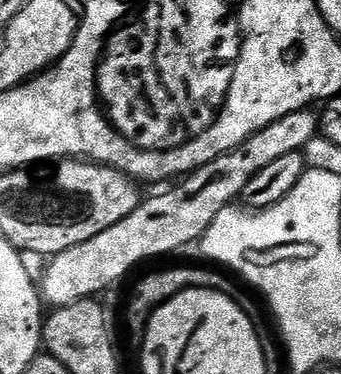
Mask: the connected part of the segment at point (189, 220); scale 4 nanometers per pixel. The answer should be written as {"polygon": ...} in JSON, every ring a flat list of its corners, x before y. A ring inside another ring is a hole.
{"polygon":[[311,109,294,111,273,121,273,125,265,125,265,129,241,141,237,149,229,149,229,153,217,157,217,161,209,161,209,165,197,169,175,185,180,187,164,195,155,195,152,199,144,198,125,220,81,245,52,256,39,283,43,301,57,308,73,304,79,299,94,298,146,259,179,251,190,243,198,244,209,225,213,225,217,213,232,206,236,202,234,199,238,200,242,196,245,185,249,185,249,181,253,181,261,169,273,165,273,161,281,157,289,157,289,153,306,148,306,143,317,135,321,127,320,116,313,112]]}

